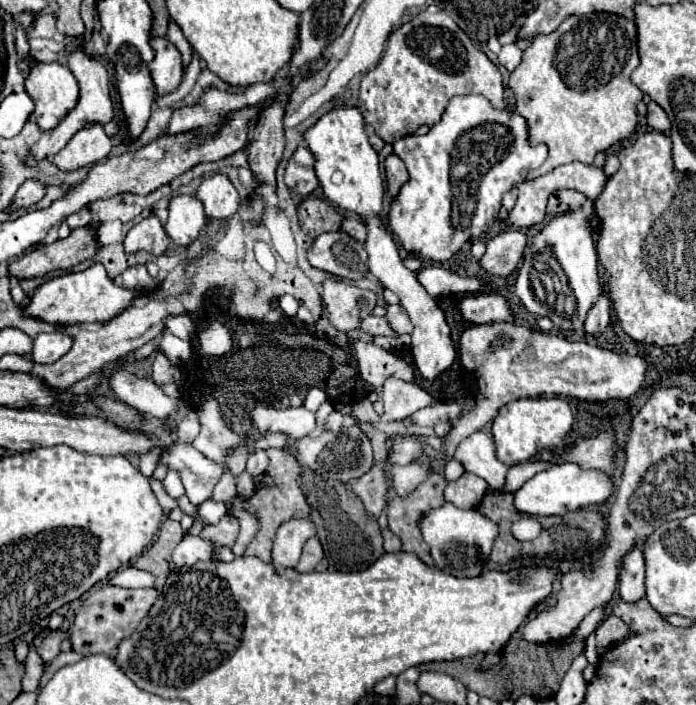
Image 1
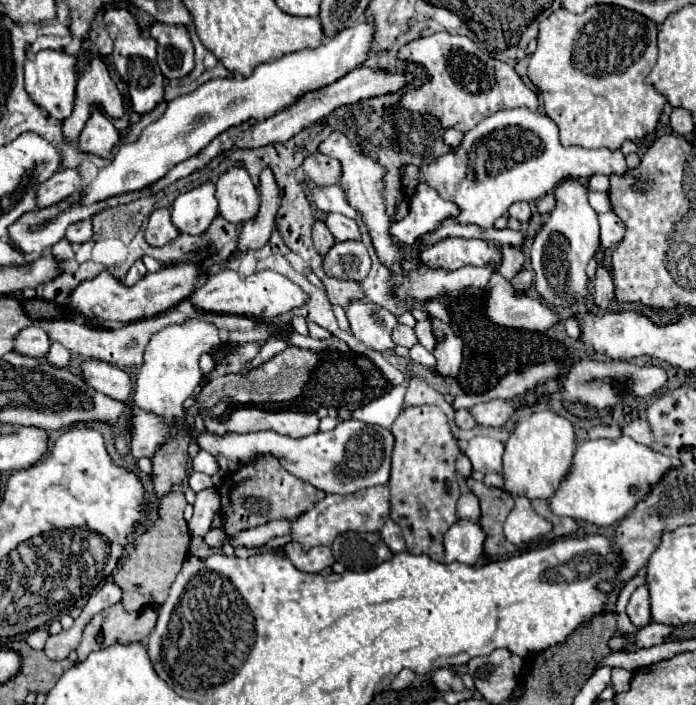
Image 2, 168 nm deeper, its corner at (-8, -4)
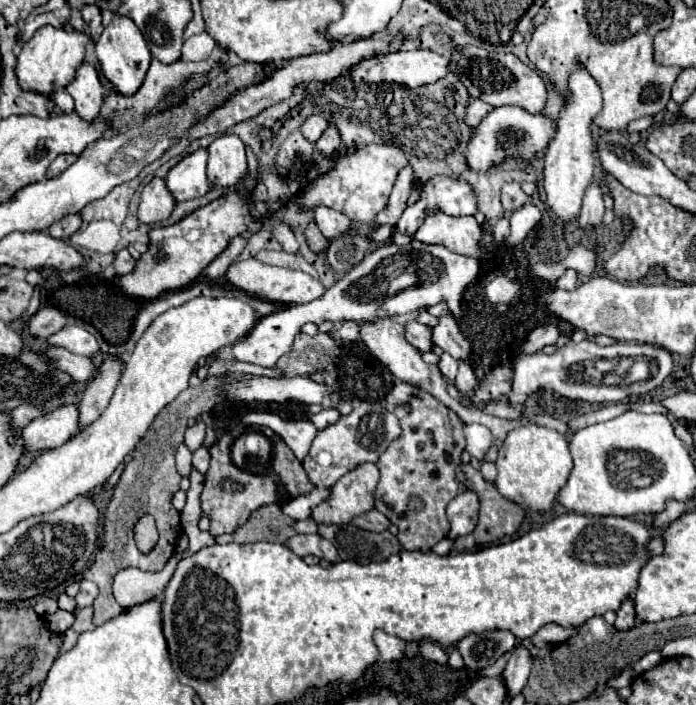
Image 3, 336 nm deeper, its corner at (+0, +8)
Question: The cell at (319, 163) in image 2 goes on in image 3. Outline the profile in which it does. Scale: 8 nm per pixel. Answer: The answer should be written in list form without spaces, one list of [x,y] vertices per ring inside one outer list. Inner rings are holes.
[[[328,126],[328,128],[324,130],[324,134],[320,136],[320,140],[316,142],[316,150],[318,150],[320,154],[324,154],[324,156],[332,156],[332,154],[338,150],[340,142],[342,142],[342,138],[340,138],[338,128],[336,128],[336,126]]]

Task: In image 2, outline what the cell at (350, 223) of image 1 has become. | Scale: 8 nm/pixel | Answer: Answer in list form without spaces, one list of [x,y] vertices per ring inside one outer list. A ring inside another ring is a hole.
[[[328,214],[326,226],[330,228],[336,240],[360,240],[362,236],[358,224],[344,214]]]

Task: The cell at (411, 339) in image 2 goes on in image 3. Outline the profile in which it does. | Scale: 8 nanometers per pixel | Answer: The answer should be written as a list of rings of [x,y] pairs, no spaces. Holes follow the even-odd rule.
[[[408,322],[404,328],[406,328],[406,336],[408,336],[410,344],[420,348],[422,352],[432,352],[434,342],[432,342],[432,328],[430,326],[424,326],[420,322]]]

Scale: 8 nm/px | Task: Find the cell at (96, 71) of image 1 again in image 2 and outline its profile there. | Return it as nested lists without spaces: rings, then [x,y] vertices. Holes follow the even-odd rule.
[[[86,52],[86,68],[78,76],[78,88],[76,88],[76,106],[68,120],[62,122],[62,134],[64,142],[78,140],[82,128],[86,126],[90,114],[94,108],[100,108],[110,118],[122,118],[124,116],[124,104],[122,96],[110,78],[108,66],[98,58]]]

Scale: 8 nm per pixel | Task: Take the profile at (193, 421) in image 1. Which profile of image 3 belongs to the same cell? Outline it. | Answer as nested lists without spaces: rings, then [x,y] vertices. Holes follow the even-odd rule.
[[[248,412],[242,416],[240,422],[272,428],[282,436],[282,440],[288,444],[288,448],[300,462],[308,456],[310,444],[318,432],[310,420],[282,420],[278,414],[270,412]]]

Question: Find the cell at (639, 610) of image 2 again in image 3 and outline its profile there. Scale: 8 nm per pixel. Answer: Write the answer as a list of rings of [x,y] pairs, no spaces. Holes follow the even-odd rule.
[[[626,600],[626,602],[622,604],[622,608],[616,612],[614,628],[616,628],[616,630],[630,630],[630,628],[634,626],[634,618],[636,618],[634,604],[632,604],[632,600]]]

